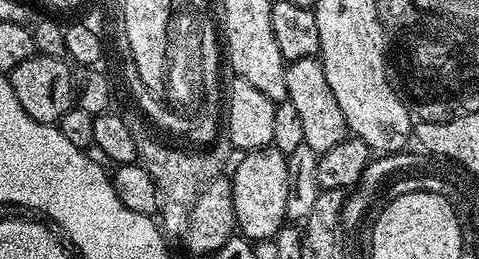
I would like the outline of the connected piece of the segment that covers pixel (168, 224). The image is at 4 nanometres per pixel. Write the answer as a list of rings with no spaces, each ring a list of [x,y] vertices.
[[[142,119],[139,120],[130,121],[133,142],[137,142],[137,163],[147,171],[149,178],[153,178],[155,189],[163,199],[162,231],[167,234],[182,233],[187,226],[192,201],[196,200],[211,182],[224,175],[223,152],[217,148],[218,146],[211,146],[206,150],[193,150],[197,152],[186,152],[183,148],[170,148],[169,145],[162,144],[157,137],[150,136],[147,133],[148,125]]]

